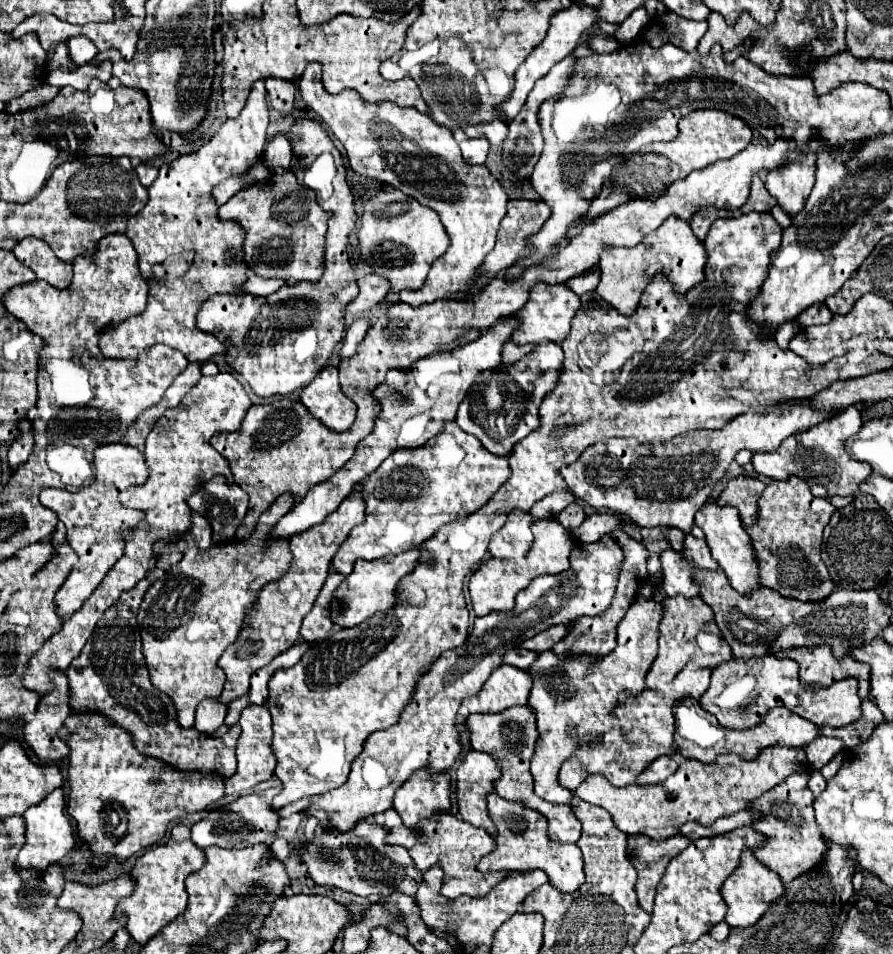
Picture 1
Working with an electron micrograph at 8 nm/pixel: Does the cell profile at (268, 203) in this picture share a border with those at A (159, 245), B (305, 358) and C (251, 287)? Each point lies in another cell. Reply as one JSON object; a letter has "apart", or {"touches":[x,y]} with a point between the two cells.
{"A":{"touches":[243,236]},"B":{"touches":[324,245]},"C":{"touches":[267,278]}}

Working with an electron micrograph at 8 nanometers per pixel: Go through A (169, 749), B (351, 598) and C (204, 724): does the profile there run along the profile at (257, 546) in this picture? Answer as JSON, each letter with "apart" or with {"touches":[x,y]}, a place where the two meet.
{"A":{"touches":[146,667]},"B":"apart","C":{"touches":[197,706]}}

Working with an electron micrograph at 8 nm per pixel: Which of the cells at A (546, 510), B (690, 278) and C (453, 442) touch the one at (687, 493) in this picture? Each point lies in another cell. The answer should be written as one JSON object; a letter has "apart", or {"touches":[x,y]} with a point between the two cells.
{"A":{"touches":[572,493]},"B":"apart","C":"apart"}

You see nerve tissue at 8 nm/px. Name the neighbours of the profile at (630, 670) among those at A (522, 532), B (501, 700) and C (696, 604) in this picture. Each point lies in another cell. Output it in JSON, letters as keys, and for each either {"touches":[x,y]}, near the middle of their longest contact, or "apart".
{"A":"apart","B":{"touches":[531,686]},"C":{"touches":[658,630]}}

